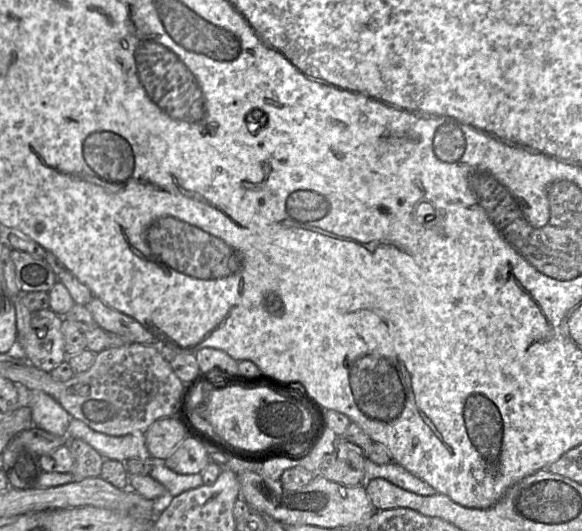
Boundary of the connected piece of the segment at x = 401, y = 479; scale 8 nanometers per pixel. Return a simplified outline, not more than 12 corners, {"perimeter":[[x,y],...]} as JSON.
{"perimeter":[[365,458],[364,483],[375,478],[418,495],[437,493],[394,461]]}

